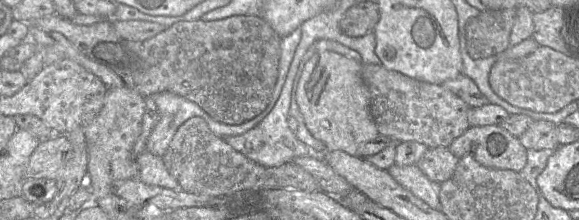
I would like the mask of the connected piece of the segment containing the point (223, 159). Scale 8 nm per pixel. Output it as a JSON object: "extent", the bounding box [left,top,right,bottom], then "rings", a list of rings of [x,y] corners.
{"extent":[162,117,320,197],"rings":[[[200,117],[188,119],[177,129],[162,159],[181,189],[197,195],[227,197],[244,189],[320,190],[316,178],[293,161],[273,167],[261,165],[235,150],[226,139],[214,134]]]}

